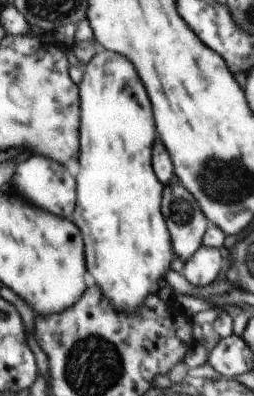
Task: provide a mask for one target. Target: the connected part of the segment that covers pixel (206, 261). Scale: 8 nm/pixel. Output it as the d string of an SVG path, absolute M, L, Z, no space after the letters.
M201 246L186 262L182 274L198 288L211 285L224 266L223 250Z

